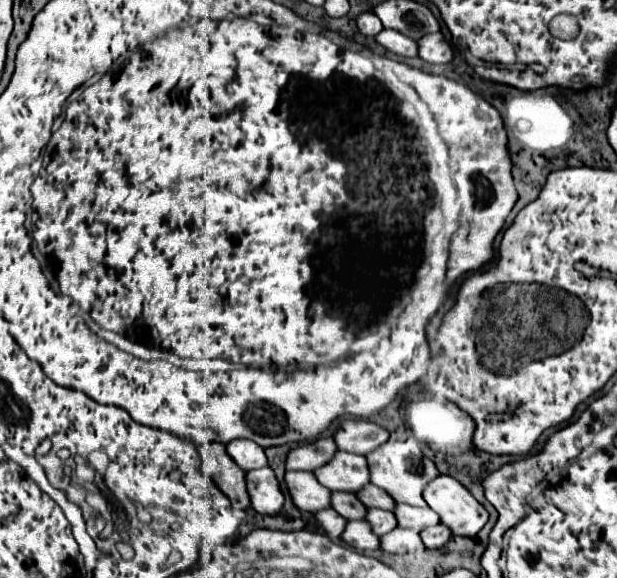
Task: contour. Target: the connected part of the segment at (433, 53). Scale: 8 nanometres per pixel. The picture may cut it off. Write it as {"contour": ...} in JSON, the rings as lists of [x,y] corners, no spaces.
{"contour":[[[429,33],[417,41],[419,57],[427,63],[449,63],[453,59],[451,47],[445,43],[441,33]]]}

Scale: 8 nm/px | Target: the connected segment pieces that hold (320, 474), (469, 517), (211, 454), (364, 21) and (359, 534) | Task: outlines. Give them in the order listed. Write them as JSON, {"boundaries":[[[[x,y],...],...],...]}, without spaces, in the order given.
{"boundaries":[[[[337,451],[329,463],[313,471],[315,479],[331,492],[356,493],[369,483],[369,469],[365,467],[365,457],[353,453]]],[[[447,475],[433,479],[424,489],[423,498],[453,535],[473,537],[489,519],[483,505],[457,479]]],[[[207,443],[197,447],[199,469],[209,477],[223,495],[231,501],[233,511],[245,511],[249,507],[249,495],[245,491],[245,471],[237,467],[221,443]]],[[[371,11],[361,13],[361,15],[355,19],[355,23],[357,23],[359,33],[361,33],[361,35],[365,35],[365,37],[375,37],[375,35],[383,29],[381,21],[379,21],[379,19],[377,19],[377,15],[373,15]]],[[[347,521],[341,539],[359,551],[379,549],[379,537],[373,535],[373,531],[369,531],[369,523],[365,521]]]]}

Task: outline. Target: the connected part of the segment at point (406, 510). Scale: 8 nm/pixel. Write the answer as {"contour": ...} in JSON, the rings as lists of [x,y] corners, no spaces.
{"contour":[[[397,503],[393,513],[397,517],[399,527],[411,529],[412,531],[421,531],[429,525],[439,523],[437,515],[429,507],[413,507],[413,505],[405,505],[405,503]]]}

